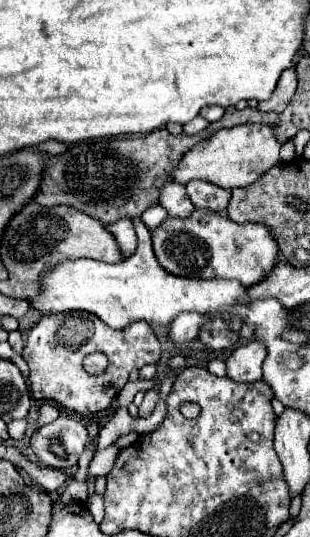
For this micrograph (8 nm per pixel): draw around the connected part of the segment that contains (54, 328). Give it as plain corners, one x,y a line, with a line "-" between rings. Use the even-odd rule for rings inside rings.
81,312
55,314
41,318
35,328
29,330
23,358
29,364
29,388
35,400
51,400
65,410
77,412
85,418
93,418
111,408
113,398
127,384
129,372
139,370
145,364
157,364
161,358
161,344
147,322
133,322
123,330
113,330
105,322
95,320
93,328
85,328
79,318
-
95,350
101,350
109,358
105,374
93,378
83,370
83,358

